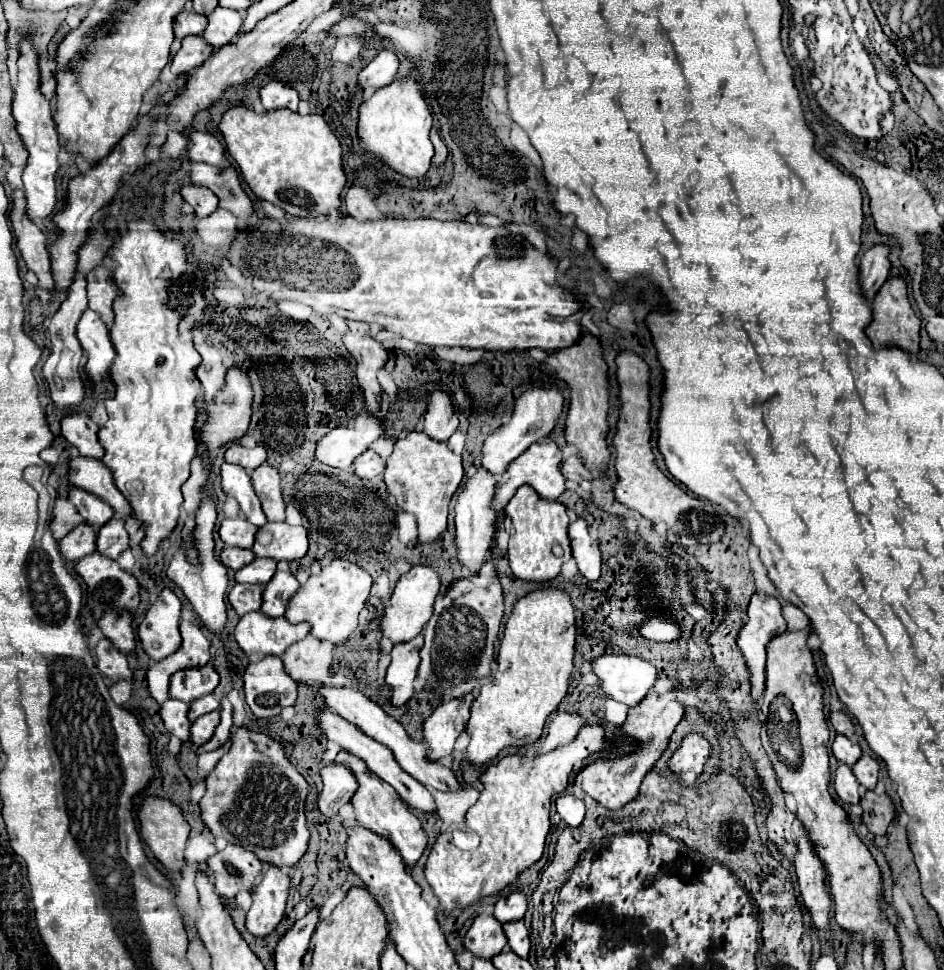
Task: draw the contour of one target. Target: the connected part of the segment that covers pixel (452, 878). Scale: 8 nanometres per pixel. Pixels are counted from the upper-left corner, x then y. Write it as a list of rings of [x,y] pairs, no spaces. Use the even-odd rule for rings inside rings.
[[[589,724],[579,730],[571,744],[533,758],[527,764],[521,764],[519,756],[505,756],[485,770],[481,776],[481,796],[469,808],[467,820],[461,826],[451,824],[437,838],[425,864],[425,878],[445,914],[451,914],[455,908],[465,910],[477,900],[501,892],[541,858],[551,826],[551,796],[567,788],[569,774],[577,762],[605,748],[603,734],[599,724]]]

